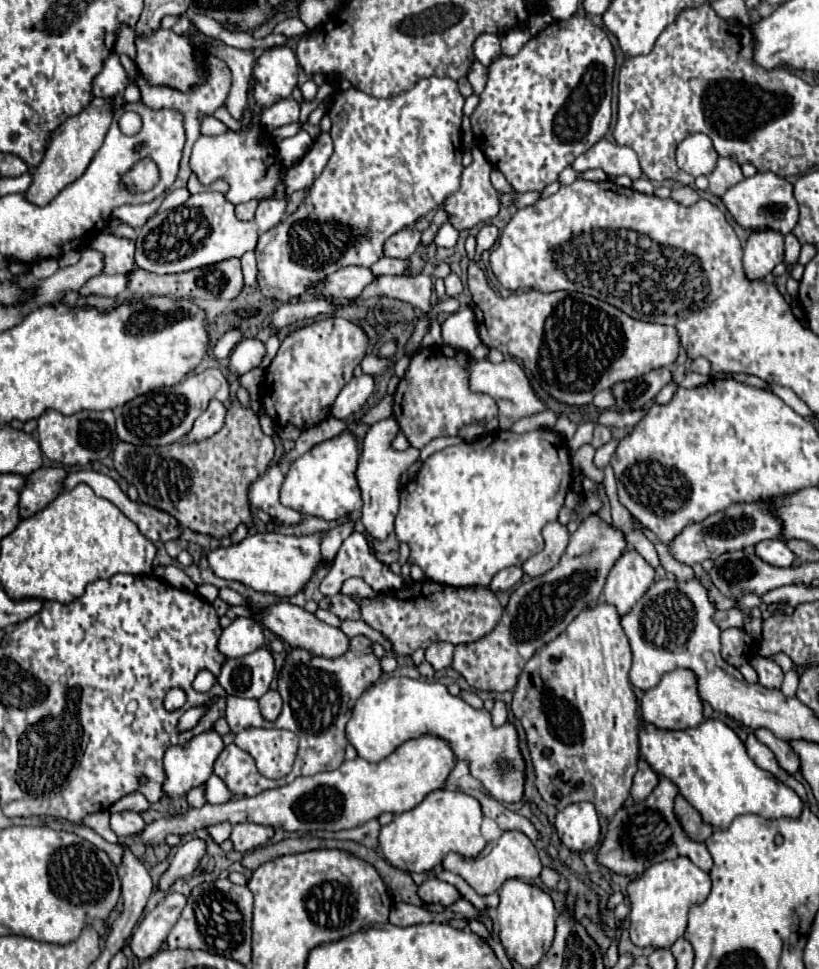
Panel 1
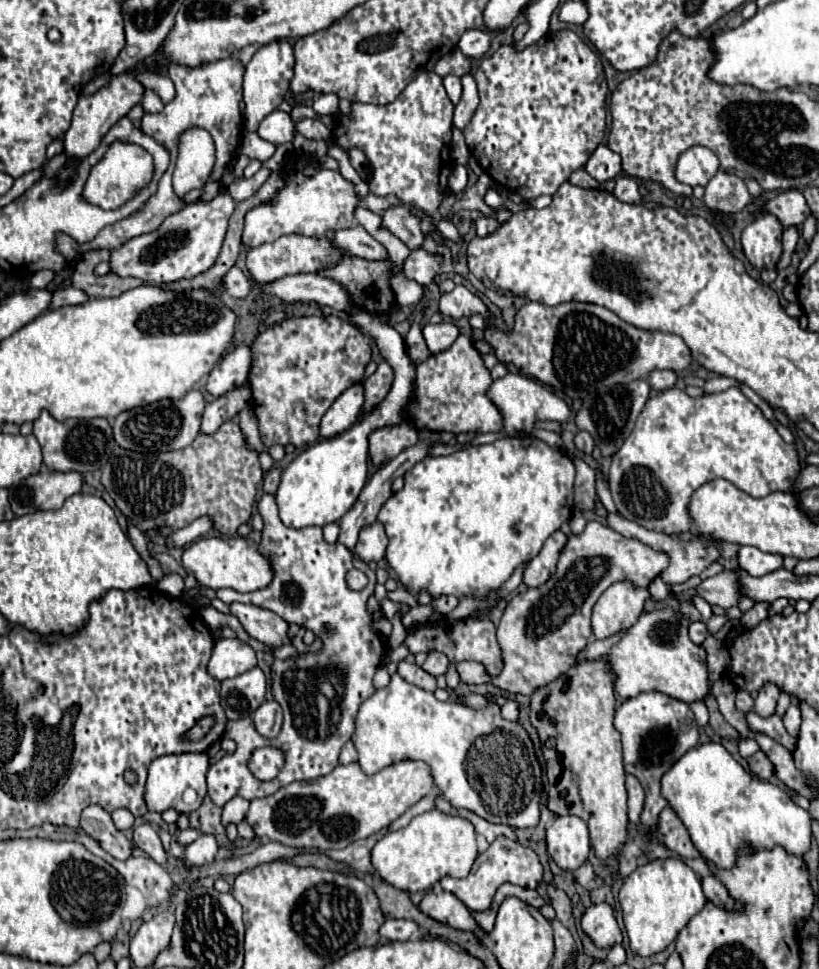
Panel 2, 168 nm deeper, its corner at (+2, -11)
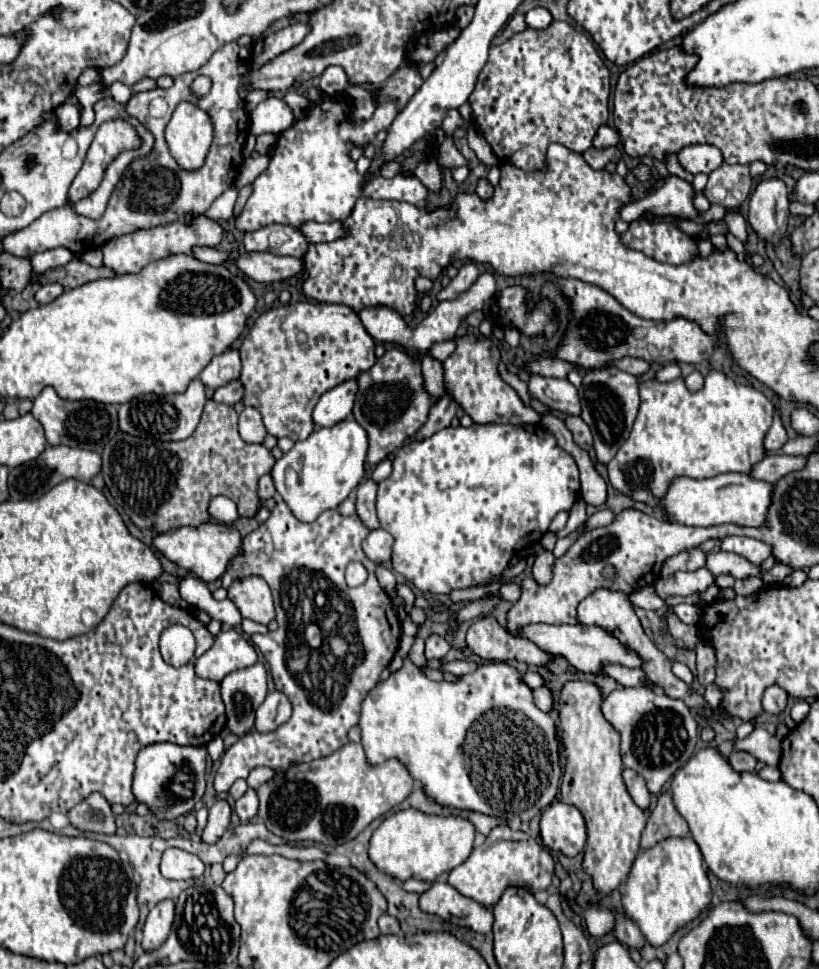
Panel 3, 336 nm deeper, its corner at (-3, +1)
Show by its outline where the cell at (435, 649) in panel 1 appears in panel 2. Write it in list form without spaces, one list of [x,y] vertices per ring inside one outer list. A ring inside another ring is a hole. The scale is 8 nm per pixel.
[[[438,650],[428,652],[428,658],[426,658],[426,662],[422,664],[422,668],[424,668],[428,674],[432,674],[432,676],[446,674],[446,668],[448,668],[448,658],[446,658],[442,652],[438,652]]]

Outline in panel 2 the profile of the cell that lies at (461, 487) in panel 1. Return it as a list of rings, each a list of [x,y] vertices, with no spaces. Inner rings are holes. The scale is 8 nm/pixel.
[[[508,436],[508,438],[498,438],[492,444],[468,446],[468,448],[456,450],[448,456],[426,456],[424,460],[420,460],[414,468],[410,468],[404,474],[404,488],[398,490],[398,492],[392,492],[392,496],[384,502],[384,506],[378,512],[376,520],[384,526],[386,536],[390,540],[390,544],[386,548],[388,566],[398,574],[398,580],[408,588],[410,594],[420,594],[424,590],[432,598],[440,598],[440,596],[448,596],[448,594],[456,596],[458,600],[466,598],[466,596],[482,598],[490,590],[500,588],[510,578],[510,574],[514,572],[514,568],[518,564],[532,560],[540,552],[544,540],[550,534],[554,534],[562,526],[564,520],[570,518],[570,514],[572,514],[572,506],[570,506],[572,490],[574,490],[574,464],[572,464],[572,460],[562,450],[550,448],[548,444],[544,444],[542,440],[538,440],[534,436]]]

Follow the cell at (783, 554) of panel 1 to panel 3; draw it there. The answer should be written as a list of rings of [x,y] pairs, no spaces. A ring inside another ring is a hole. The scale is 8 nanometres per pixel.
[[[727,536],[721,540],[721,550],[741,554],[753,564],[763,564],[773,554],[771,544],[757,538],[749,538],[749,536]]]

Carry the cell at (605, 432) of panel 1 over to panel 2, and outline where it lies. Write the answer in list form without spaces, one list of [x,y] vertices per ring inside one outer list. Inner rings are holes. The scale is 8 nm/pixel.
[[[578,432],[574,436],[574,446],[584,452],[584,454],[590,454],[594,450],[594,442],[592,442],[592,436],[588,432]]]

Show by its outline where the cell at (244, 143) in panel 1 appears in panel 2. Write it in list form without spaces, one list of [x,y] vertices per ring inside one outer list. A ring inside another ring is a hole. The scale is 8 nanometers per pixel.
[[[188,128],[186,132],[182,132],[182,136],[178,138],[178,158],[172,174],[174,192],[178,196],[184,196],[190,190],[202,188],[212,172],[212,166],[214,166],[214,140],[210,138],[210,134],[204,128]]]

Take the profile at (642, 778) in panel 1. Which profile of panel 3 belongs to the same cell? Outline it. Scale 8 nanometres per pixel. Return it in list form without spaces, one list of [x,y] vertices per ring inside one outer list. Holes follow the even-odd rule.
[[[623,770],[623,780],[627,784],[627,790],[633,798],[633,802],[641,808],[641,810],[647,810],[649,804],[651,804],[651,794],[647,790],[647,784],[643,780],[643,776],[639,776],[635,770]]]

